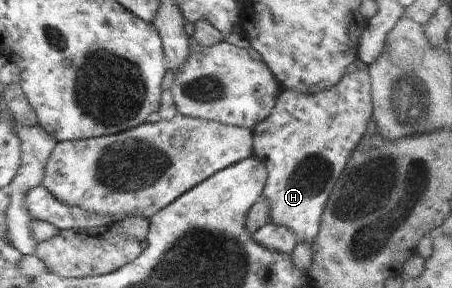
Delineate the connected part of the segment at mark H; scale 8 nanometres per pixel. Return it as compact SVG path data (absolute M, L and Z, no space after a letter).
M355 68L349 70L348 73L341 78L341 81L337 82L337 85L316 94L298 94L288 88L282 88L271 115L266 117L263 121L261 121L261 123L257 123L257 125L255 125L252 129L254 156L266 165L268 171L267 183L262 191L262 196L268 201L268 208L270 209L268 221L273 222L278 226L285 226L286 228L289 228L297 236L298 243L307 242L308 244L311 244L315 239L315 236L320 230L320 221L323 209L325 209L327 200L331 197L331 192L333 191L335 182L339 179L341 172L344 170L345 164L347 163L353 148L360 142L363 134L365 134L370 127L372 127L372 113L374 112L374 107L372 104L370 89L370 75L365 73L365 71Z

